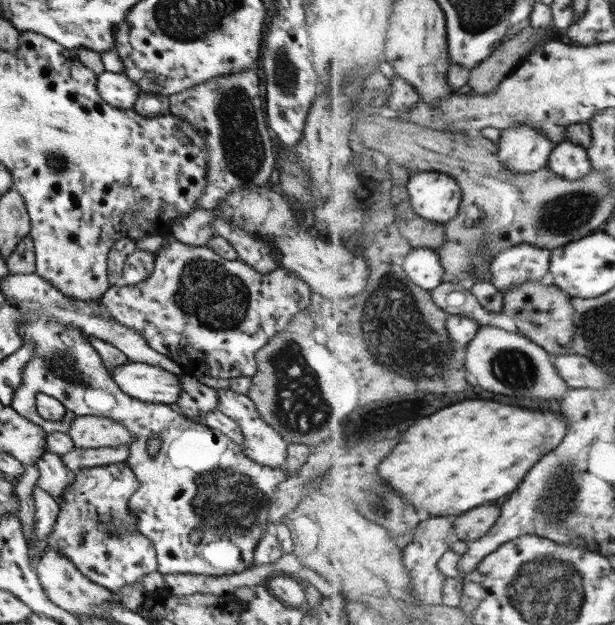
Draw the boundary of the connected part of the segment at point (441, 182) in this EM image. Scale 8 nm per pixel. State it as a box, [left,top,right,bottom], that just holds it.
[406,171,465,225]

